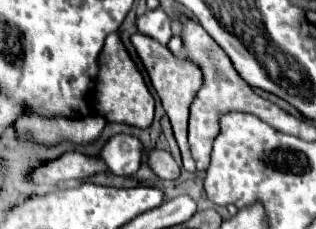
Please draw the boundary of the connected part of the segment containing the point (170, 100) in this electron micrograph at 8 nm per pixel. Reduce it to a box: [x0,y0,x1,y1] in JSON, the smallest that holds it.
[130,34,202,172]

